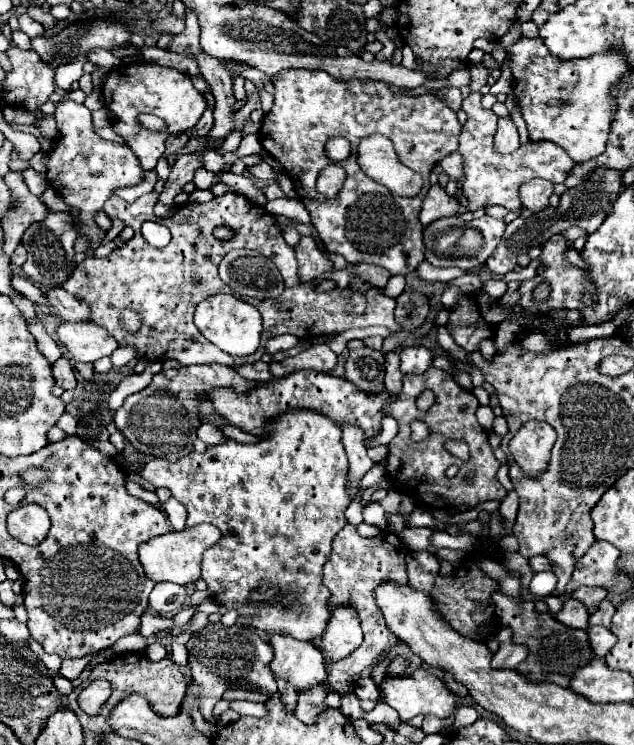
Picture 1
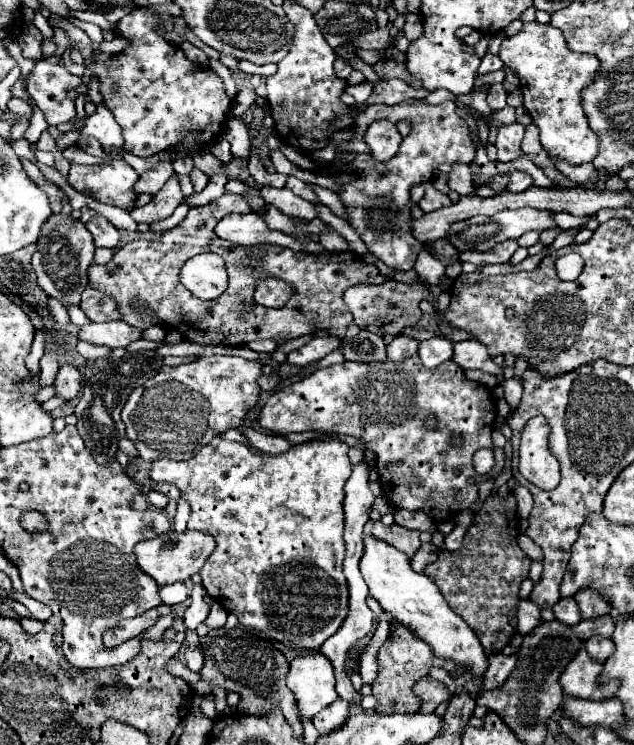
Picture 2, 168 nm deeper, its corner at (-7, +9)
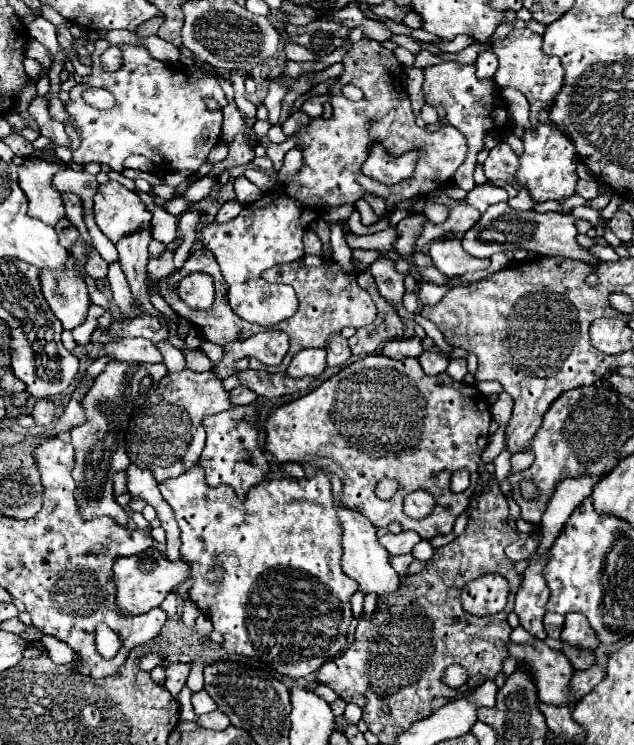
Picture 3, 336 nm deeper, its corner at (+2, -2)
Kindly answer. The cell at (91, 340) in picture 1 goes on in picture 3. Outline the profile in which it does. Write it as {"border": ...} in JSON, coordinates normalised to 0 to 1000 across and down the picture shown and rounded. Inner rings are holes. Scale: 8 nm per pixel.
{"border":[[[192,454],[192,456],[180,456],[170,459],[164,464],[170,478],[180,478],[186,483],[199,483],[199,486],[218,486],[218,489],[249,489],[256,486],[256,475],[252,470],[227,454]]]}

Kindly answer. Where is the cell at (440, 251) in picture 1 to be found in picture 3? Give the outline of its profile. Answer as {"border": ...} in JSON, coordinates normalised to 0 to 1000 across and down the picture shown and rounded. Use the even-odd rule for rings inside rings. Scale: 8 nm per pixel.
{"border":[[[798,271],[773,277],[760,293],[732,314],[729,330],[738,341],[751,346],[773,346],[782,338],[811,338],[811,336],[833,336],[852,344],[886,344],[902,349],[918,349],[921,354],[931,354],[940,360],[946,349],[921,330],[909,325],[909,301],[902,287],[845,287],[839,282],[811,282]]]}

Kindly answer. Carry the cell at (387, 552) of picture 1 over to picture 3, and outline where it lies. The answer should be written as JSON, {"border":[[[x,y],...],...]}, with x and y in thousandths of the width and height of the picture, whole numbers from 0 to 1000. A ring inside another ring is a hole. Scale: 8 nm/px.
{"border":[[[631,714],[631,717],[609,717],[599,722],[599,730],[615,741],[615,744],[647,744],[647,738],[662,728],[662,719],[656,714]]]}

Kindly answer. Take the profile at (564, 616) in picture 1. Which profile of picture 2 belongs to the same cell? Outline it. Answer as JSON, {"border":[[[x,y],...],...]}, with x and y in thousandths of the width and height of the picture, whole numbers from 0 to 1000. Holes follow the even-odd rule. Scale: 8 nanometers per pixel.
{"border":[[[888,801],[882,809],[875,809],[872,812],[872,823],[875,823],[875,828],[882,834],[888,834],[894,839],[910,839],[920,831],[904,801]]]}

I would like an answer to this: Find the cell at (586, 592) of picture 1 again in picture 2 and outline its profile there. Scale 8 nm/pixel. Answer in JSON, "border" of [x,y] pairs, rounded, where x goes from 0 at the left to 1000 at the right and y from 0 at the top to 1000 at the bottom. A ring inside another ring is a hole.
{"border":[[[916,791],[907,799],[907,807],[920,831],[935,831],[964,820],[964,812],[948,801],[948,796],[938,796],[938,791]]]}

